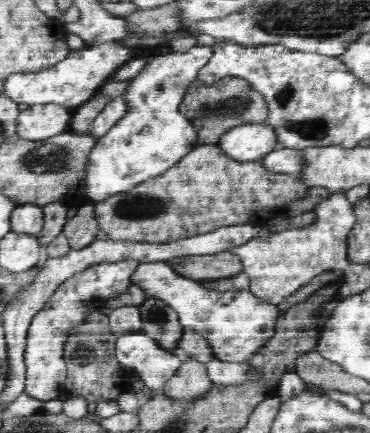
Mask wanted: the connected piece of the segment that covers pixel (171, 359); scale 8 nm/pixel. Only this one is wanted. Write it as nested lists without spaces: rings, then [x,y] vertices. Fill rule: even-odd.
[[[142,330],[120,334],[115,345],[119,364],[124,364],[128,372],[137,372],[152,391],[163,388],[182,366],[179,354],[167,351]]]

